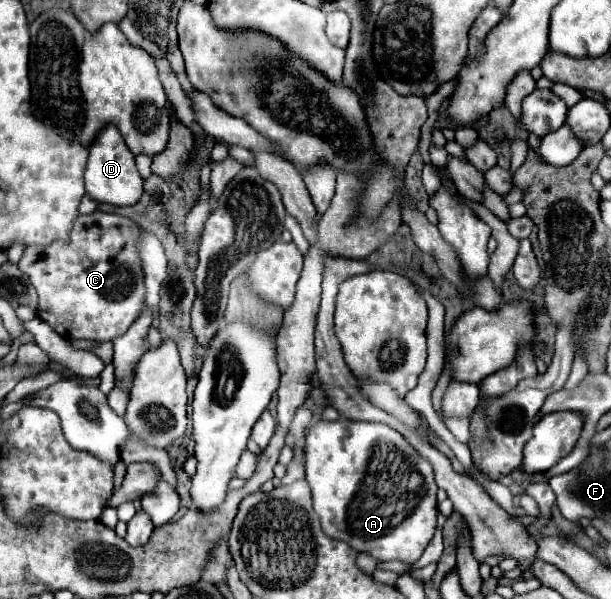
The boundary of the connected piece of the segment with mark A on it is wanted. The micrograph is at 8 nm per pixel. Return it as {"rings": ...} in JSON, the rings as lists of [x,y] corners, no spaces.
{"rings":[[[319,420],[305,436],[305,478],[311,486],[313,508],[329,538],[343,540],[357,552],[369,552],[379,562],[401,560],[415,564],[437,528],[437,486],[427,462],[395,428],[383,422]]]}

